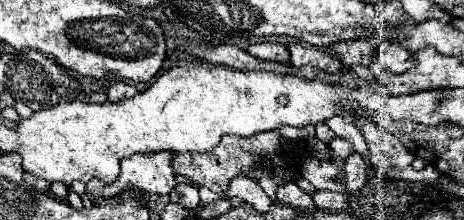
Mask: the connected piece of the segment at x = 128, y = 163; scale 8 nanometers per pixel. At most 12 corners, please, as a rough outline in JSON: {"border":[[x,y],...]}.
{"border":[[173,152],[121,160],[113,184],[87,182],[87,196],[113,198],[139,188],[169,194],[175,188]]}

